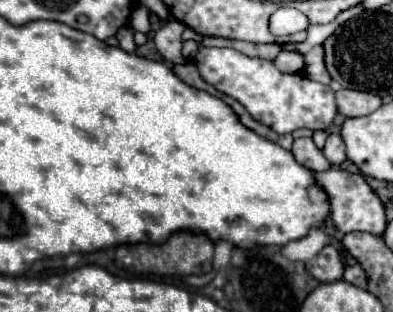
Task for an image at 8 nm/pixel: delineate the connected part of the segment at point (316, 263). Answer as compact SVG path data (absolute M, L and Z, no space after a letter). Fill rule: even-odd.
M327 245L319 255L307 261L307 271L321 283L339 281L345 273L345 265L341 261L339 251L333 245Z

